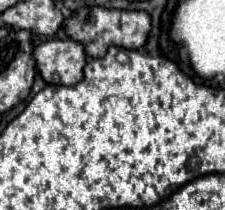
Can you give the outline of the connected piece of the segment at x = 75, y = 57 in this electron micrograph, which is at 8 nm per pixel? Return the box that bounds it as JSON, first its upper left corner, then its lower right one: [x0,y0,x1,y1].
[33,38,87,86]

